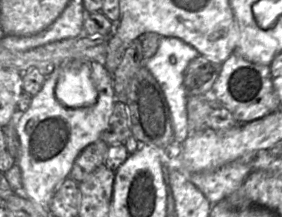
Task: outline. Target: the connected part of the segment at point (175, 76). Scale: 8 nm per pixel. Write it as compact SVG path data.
M161 37L159 47L154 56L145 61L146 67L158 81L171 113L172 126L174 131L174 142L183 144L189 135L189 124L187 116L188 94L184 86L184 70L188 64L198 57L199 52L191 45L174 37Z

